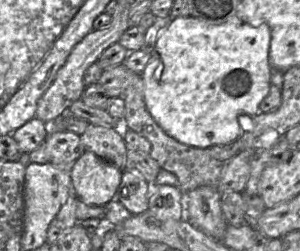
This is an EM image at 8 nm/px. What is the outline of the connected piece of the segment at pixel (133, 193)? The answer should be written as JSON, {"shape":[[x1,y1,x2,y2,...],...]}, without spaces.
{"shape":[[123,170,121,183,116,194,119,200,132,215,146,212,149,207,150,183,144,177,132,171]]}

